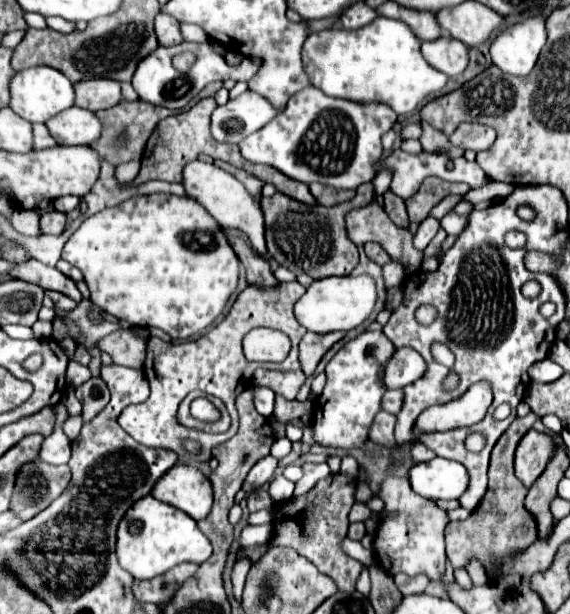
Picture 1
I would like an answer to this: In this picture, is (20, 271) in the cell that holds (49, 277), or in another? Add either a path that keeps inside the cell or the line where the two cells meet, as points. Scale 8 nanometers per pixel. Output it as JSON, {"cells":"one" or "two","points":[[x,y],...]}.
{"cells":"one","points":[[46,275]]}

